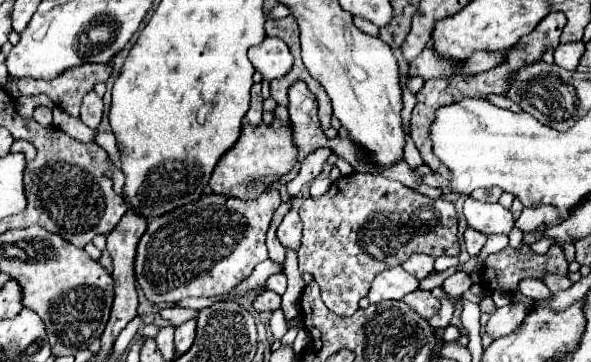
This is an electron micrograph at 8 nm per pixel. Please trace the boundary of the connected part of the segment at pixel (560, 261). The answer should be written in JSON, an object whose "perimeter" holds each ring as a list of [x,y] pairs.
{"perimeter":[[[553,244],[547,254],[539,256],[533,250],[521,252],[517,248],[507,246],[505,250],[491,254],[485,262],[481,286],[483,290],[491,292],[515,292],[517,282],[521,278],[537,276],[541,278],[543,274],[567,274],[567,258],[563,254],[563,248],[559,244]]]}

